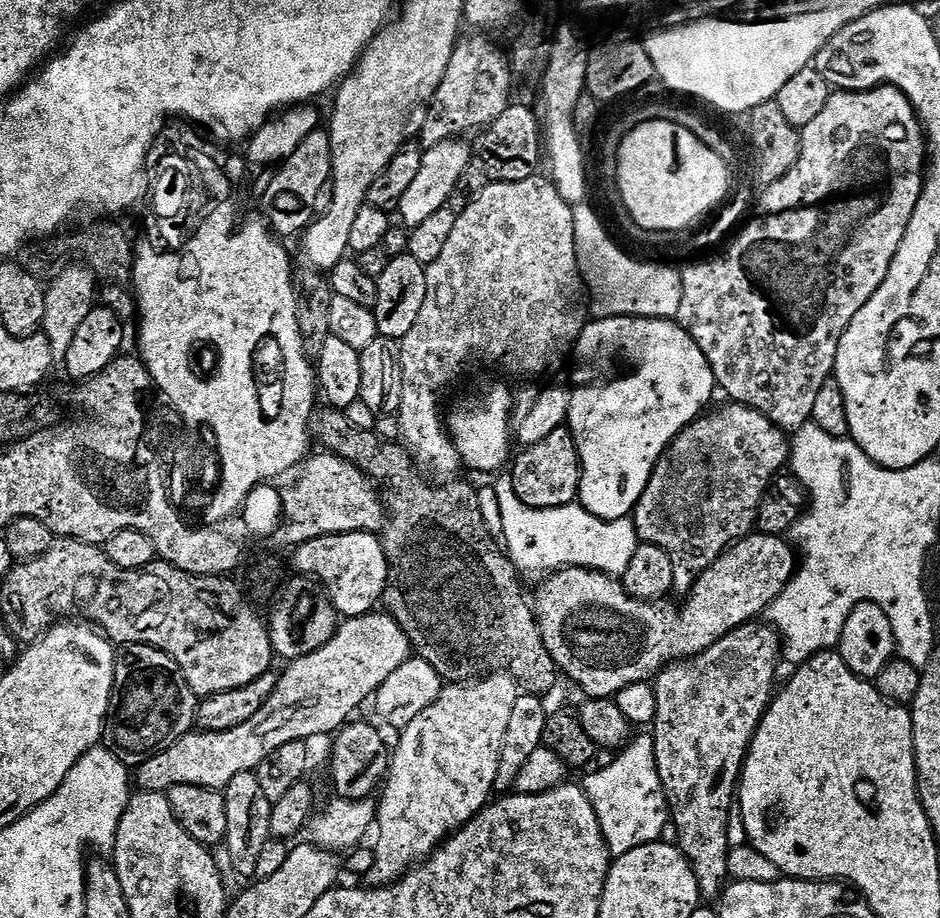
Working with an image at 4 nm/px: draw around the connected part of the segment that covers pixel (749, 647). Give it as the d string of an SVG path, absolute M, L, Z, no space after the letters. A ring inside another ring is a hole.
M751 622L734 629L701 653L700 668L704 668L704 672L700 672L700 696L691 696L683 705L674 699L657 699L656 716L650 725L652 752L667 798L670 822L676 830L674 840L688 860L699 884L701 899L706 902L717 901L728 882L730 844L725 812L728 795L731 797L735 793L748 748L774 696L772 683L776 680L776 660L778 662L781 643L771 627L759 628L758 625Z

